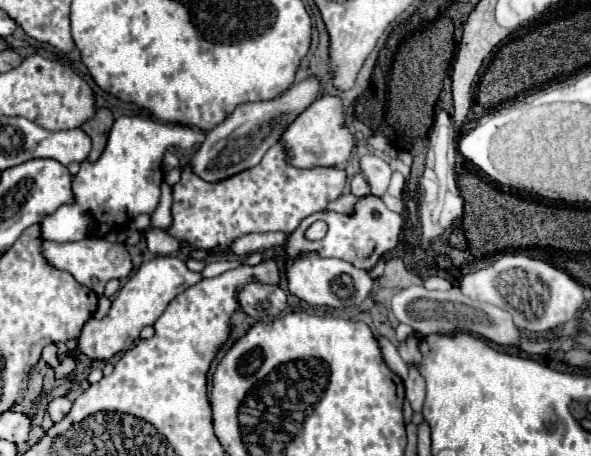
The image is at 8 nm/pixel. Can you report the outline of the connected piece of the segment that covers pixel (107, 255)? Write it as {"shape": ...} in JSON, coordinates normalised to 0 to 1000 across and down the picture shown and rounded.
{"shape":[[[147,520],[147,524],[127,529],[127,533],[90,533],[90,529],[80,529],[73,537],[73,559],[80,564],[80,572],[86,581],[117,594],[137,625],[151,629],[168,651],[174,647],[181,616],[212,612],[225,594],[222,559],[218,559],[212,533],[188,533],[188,529],[168,524],[168,520]]]}

